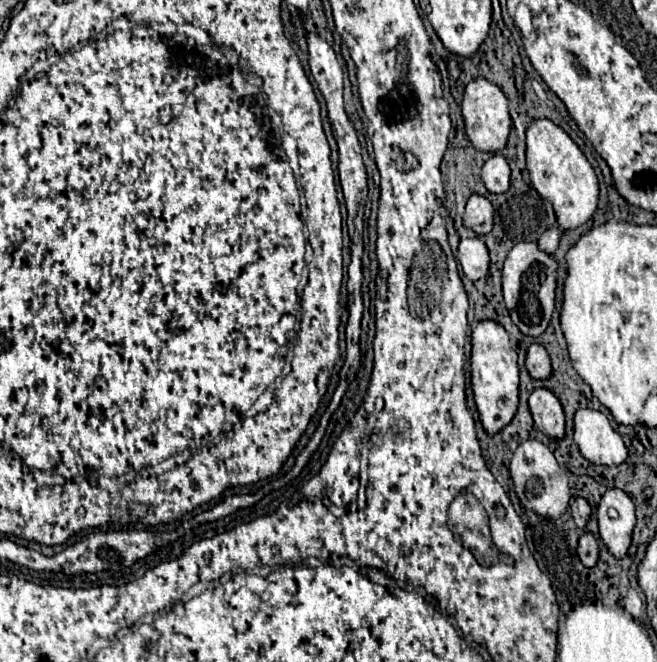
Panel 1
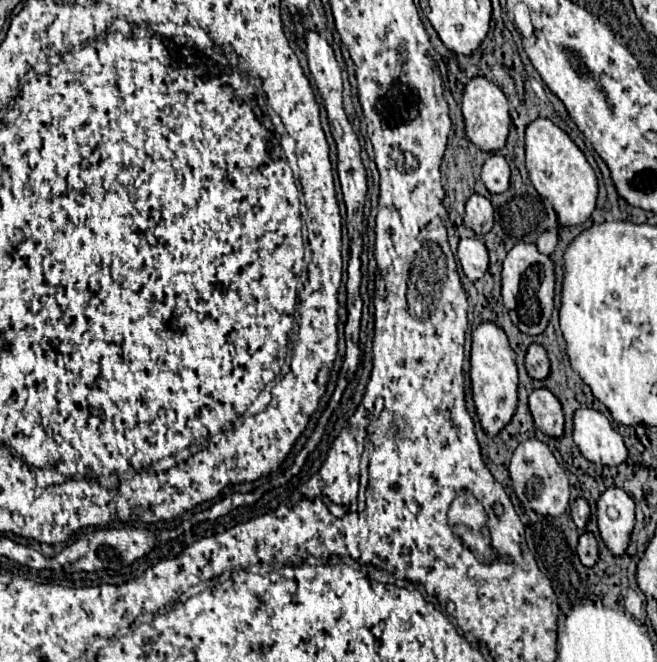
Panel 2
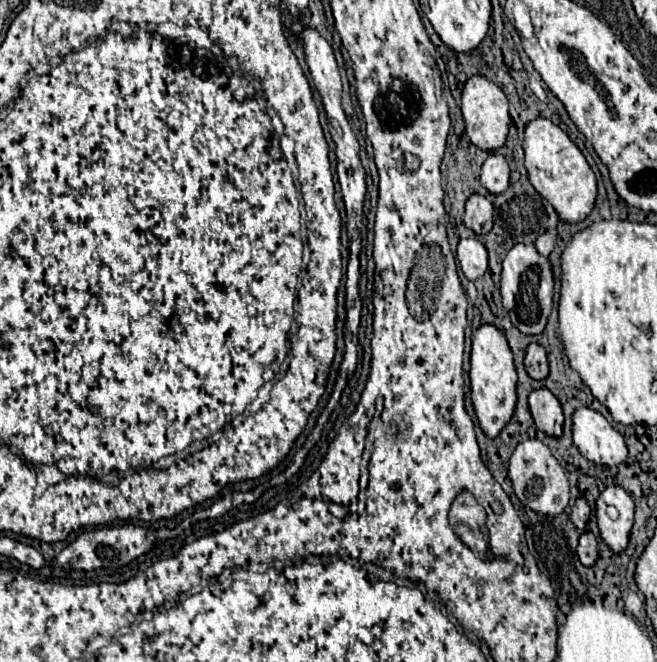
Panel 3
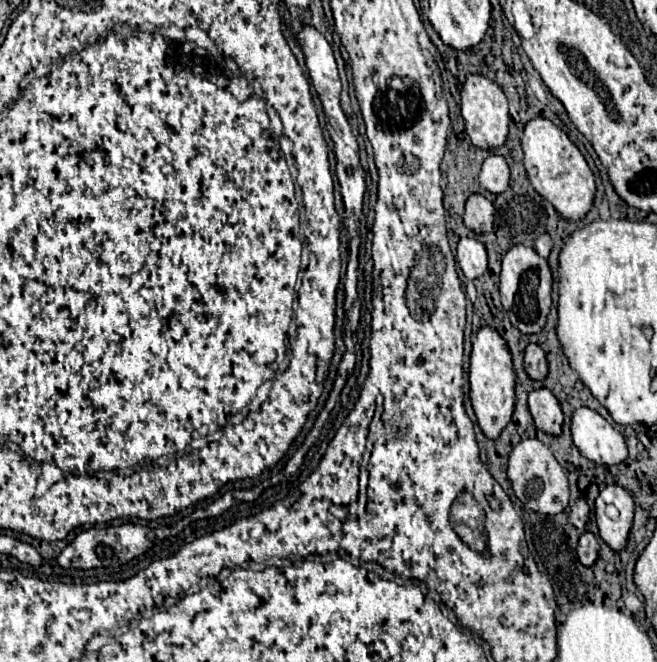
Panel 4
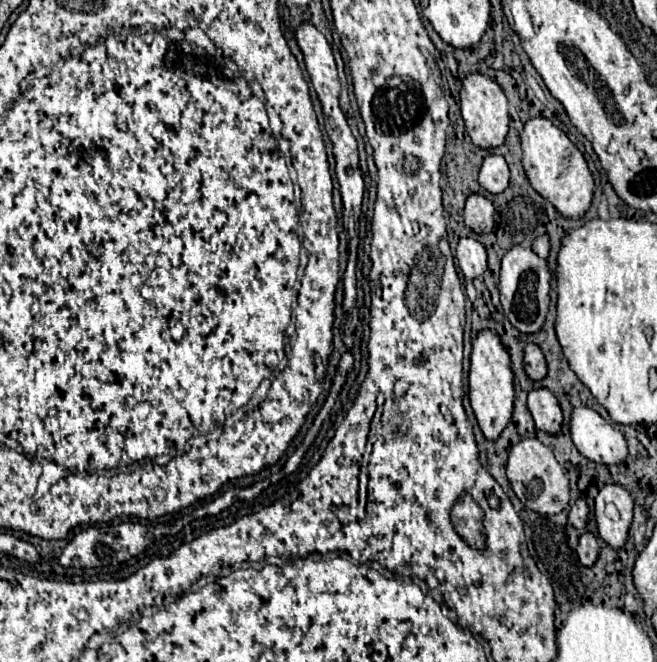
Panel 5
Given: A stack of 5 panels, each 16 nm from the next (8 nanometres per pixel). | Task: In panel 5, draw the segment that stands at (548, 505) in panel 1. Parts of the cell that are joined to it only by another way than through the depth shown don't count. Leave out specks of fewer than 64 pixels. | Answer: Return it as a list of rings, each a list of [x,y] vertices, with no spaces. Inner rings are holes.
[[[526,438],[520,440],[518,444],[512,446],[508,454],[508,464],[506,464],[506,476],[512,484],[512,490],[520,498],[520,502],[538,512],[538,514],[558,514],[568,508],[570,500],[570,486],[568,486],[568,476],[564,474],[564,468],[558,464],[554,458],[552,450],[546,448],[542,442],[536,438]]]

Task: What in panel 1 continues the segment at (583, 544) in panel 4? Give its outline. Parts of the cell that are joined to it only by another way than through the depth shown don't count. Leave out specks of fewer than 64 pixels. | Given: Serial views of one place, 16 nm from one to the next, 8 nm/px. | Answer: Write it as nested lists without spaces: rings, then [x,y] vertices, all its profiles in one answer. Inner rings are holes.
[[[590,532],[580,536],[578,556],[580,556],[580,562],[584,566],[594,566],[596,564],[596,560],[598,560],[598,542],[596,542],[596,538]]]

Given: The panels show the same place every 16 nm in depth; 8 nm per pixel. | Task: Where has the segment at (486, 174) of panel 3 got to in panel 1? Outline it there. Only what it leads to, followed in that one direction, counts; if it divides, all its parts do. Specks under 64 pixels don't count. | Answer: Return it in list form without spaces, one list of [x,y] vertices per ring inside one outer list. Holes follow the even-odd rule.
[[[492,154],[482,166],[482,182],[492,194],[502,194],[510,186],[510,166],[502,154]]]

